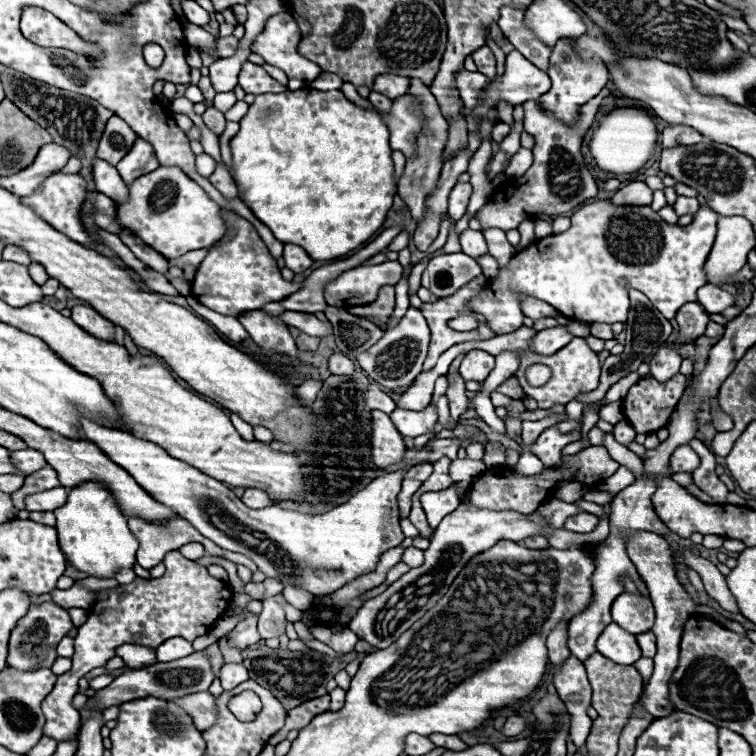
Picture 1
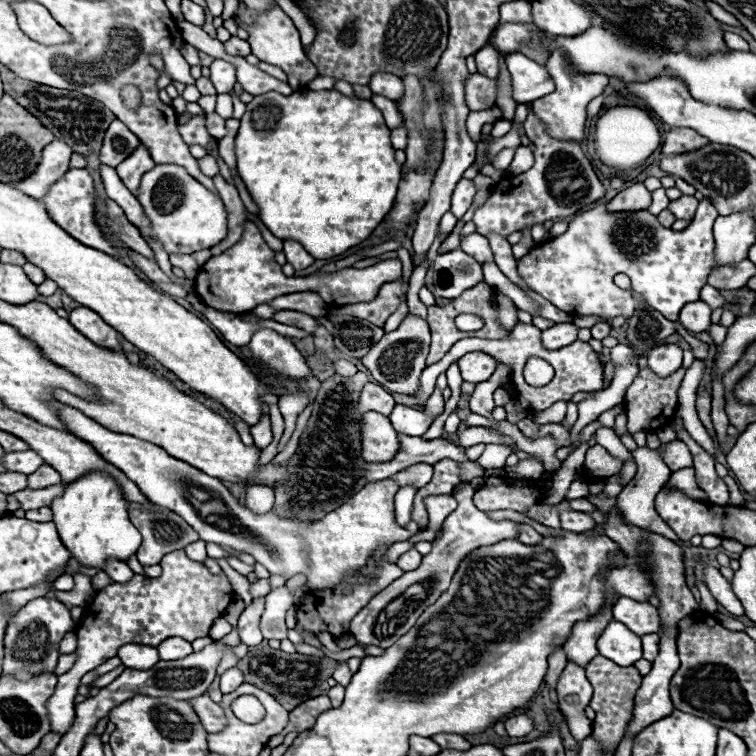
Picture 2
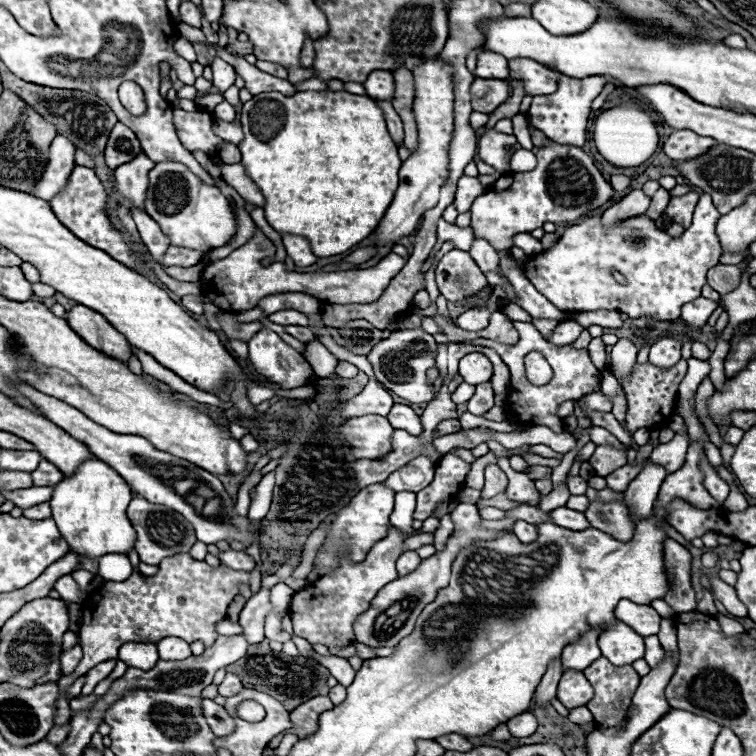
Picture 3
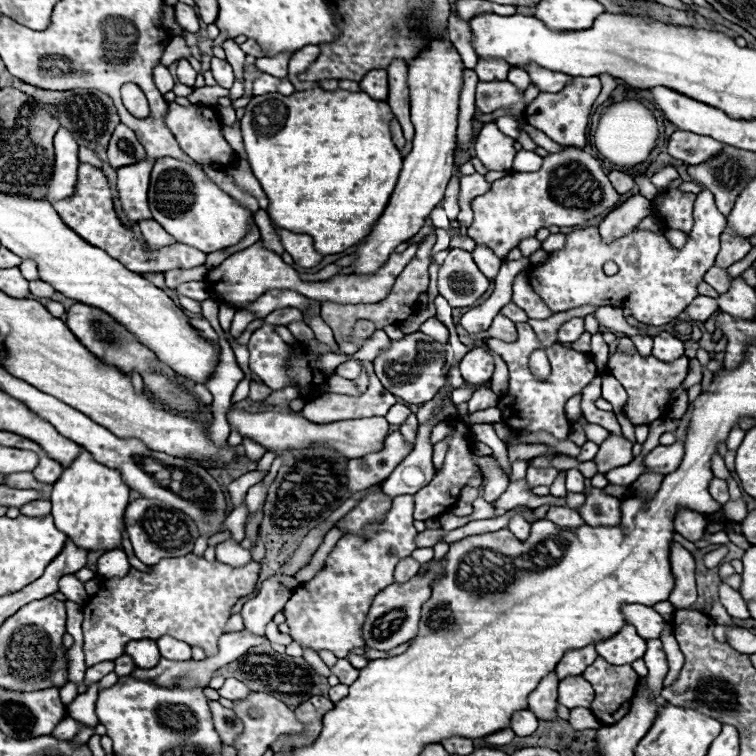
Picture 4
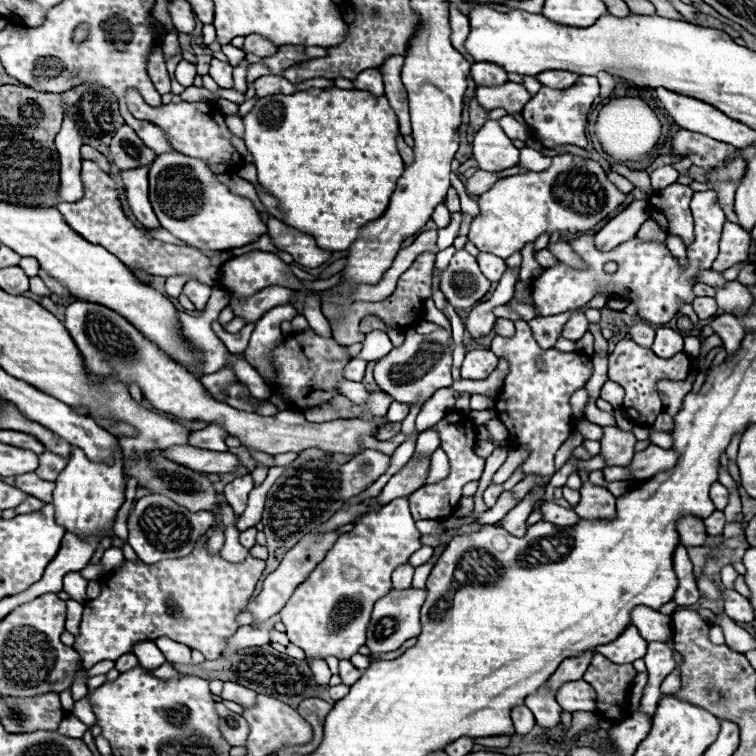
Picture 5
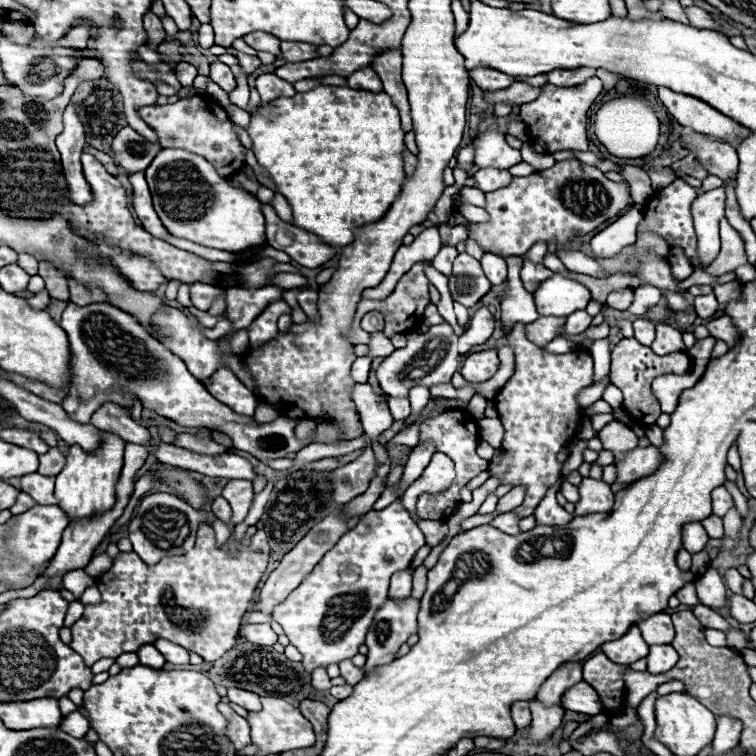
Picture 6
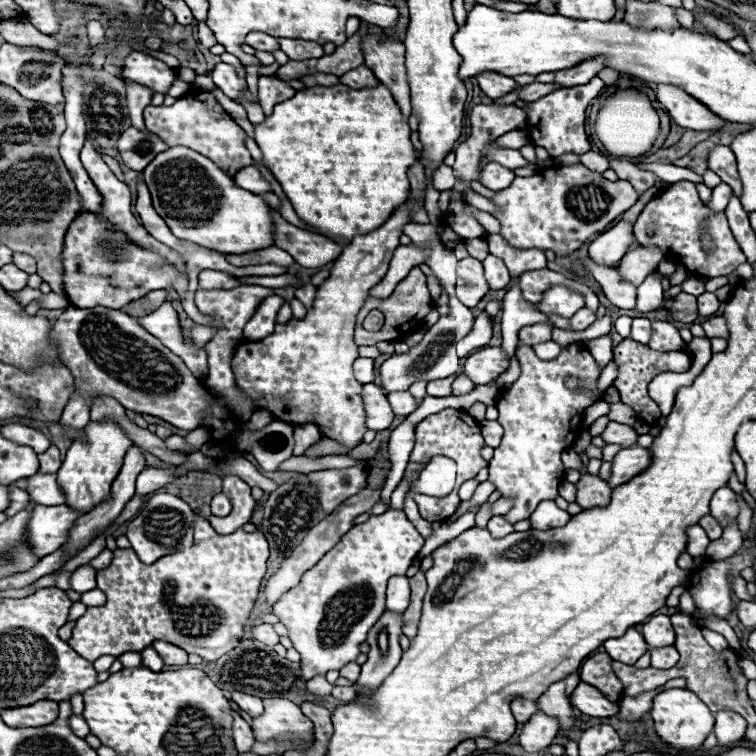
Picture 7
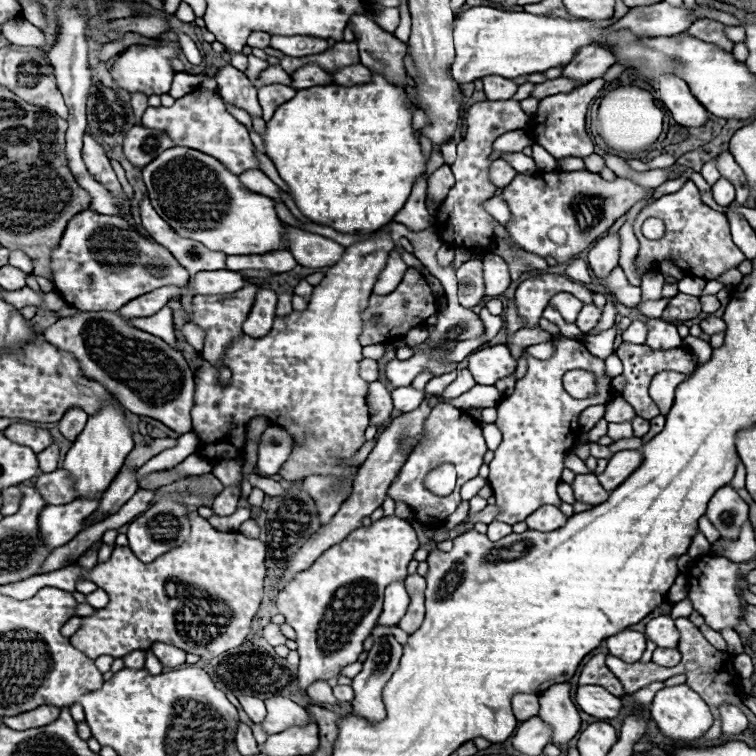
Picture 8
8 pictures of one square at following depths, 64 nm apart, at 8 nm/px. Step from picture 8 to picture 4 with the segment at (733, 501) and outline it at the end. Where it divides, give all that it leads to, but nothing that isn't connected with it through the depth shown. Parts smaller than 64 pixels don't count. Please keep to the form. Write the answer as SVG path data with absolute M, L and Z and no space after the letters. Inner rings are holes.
M712 478L710 484L708 484L708 490L710 490L712 498L714 498L716 502L720 502L720 504L726 504L728 498L730 498L730 496L728 496L728 486L726 486L726 482L720 480L720 478Z

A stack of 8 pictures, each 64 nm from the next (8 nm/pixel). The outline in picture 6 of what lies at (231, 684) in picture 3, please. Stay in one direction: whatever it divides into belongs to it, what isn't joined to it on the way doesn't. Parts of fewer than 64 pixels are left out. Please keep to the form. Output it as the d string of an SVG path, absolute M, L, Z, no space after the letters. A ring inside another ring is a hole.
M228 688L228 694L226 698L250 712L254 710L260 710L260 696L258 694L252 694L252 692L246 692L246 690L240 690L240 688Z

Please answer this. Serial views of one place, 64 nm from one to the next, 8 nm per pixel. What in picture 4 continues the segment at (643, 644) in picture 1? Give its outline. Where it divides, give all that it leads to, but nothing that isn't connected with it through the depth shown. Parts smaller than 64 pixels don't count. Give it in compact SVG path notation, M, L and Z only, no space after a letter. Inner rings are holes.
M660 640L648 642L646 654L644 654L644 662L648 666L648 690L650 690L652 696L656 696L656 694L660 694L660 690L662 690L662 678L668 672L666 654L662 650L662 642Z

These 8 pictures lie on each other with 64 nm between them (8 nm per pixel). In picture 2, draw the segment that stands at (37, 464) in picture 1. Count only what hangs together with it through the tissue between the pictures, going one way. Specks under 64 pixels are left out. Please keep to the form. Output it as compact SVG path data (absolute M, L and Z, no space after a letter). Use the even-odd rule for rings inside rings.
M34 450L8 452L8 454L4 456L4 466L6 466L8 470L20 470L22 474L32 474L32 472L36 472L42 464L44 464L44 460L42 460L40 454L36 454Z

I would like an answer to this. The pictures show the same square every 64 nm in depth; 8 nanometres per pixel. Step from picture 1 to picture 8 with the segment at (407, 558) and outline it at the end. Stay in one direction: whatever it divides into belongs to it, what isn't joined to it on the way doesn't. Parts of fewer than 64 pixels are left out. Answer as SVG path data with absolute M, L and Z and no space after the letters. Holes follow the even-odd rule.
M392 582L386 588L386 598L384 598L384 610L378 620L382 626L394 626L400 622L400 618L406 614L406 608L410 604L410 596L404 588L404 582Z

